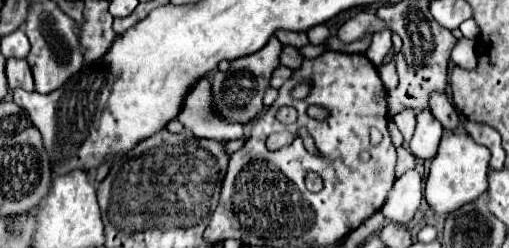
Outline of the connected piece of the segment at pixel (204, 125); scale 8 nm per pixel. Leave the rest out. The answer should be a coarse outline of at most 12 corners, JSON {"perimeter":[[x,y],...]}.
{"perimeter":[[211,81],[189,91],[177,119],[197,137],[245,137],[241,125],[217,119]]}

